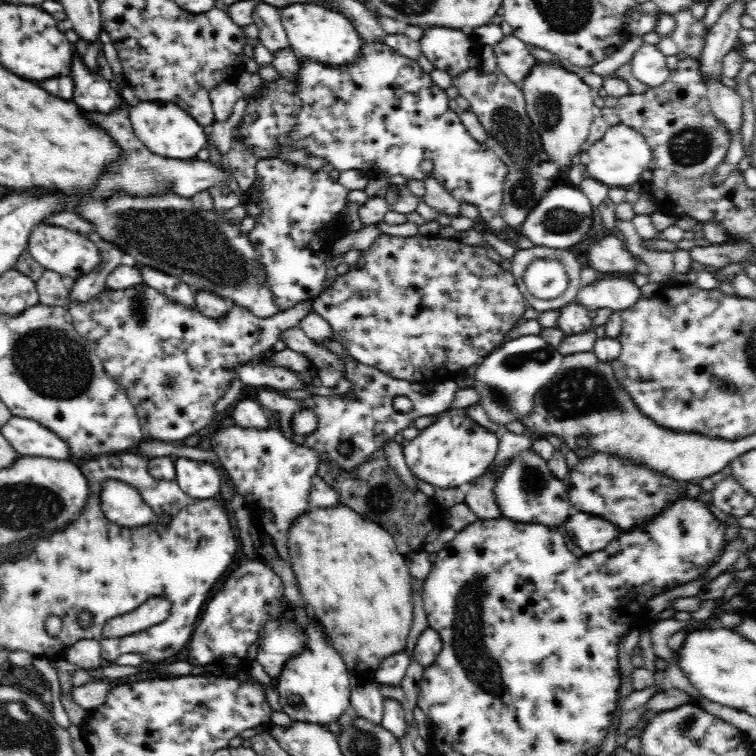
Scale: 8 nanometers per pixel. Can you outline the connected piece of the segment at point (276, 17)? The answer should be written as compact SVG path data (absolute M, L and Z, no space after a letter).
M266 2L258 4L254 8L254 24L258 24L260 28L260 44L272 54L272 56L278 56L278 54L284 54L288 52L292 46L290 46L290 40L288 40L288 34L282 26L282 20L280 20L280 12L276 6L270 6Z

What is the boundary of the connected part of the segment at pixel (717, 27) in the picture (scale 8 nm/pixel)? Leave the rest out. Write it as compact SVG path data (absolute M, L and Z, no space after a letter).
M734 2L730 6L730 10L706 34L706 44L704 44L700 58L698 58L698 68L700 68L700 76L702 76L704 84L716 82L716 84L722 84L726 88L736 88L734 78L724 76L722 60L736 46L738 30L742 28L738 20L744 14L744 6L746 6L746 2L744 4Z

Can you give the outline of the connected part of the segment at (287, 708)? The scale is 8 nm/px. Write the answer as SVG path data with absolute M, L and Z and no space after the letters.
M286 602L286 610L282 612L280 618L288 620L290 624L296 624L300 630L304 630L306 636L306 644L302 648L302 652L290 656L284 662L282 674L276 680L276 688L278 688L278 696L280 696L280 706L282 710L294 720L300 722L312 722L312 724L332 724L336 722L336 718L340 714L344 714L350 708L350 690L352 690L352 680L350 680L350 670L348 664L344 662L344 658L336 652L334 646L330 646L328 642L328 632L324 628L324 624L310 616L306 608L302 608L300 604L294 602Z

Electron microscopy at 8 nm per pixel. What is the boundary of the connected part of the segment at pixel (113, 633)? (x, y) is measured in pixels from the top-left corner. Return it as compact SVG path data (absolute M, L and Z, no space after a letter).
M152 596L140 604L134 612L110 618L102 628L102 638L120 638L132 632L146 630L150 626L160 626L170 616L172 604L164 596Z

